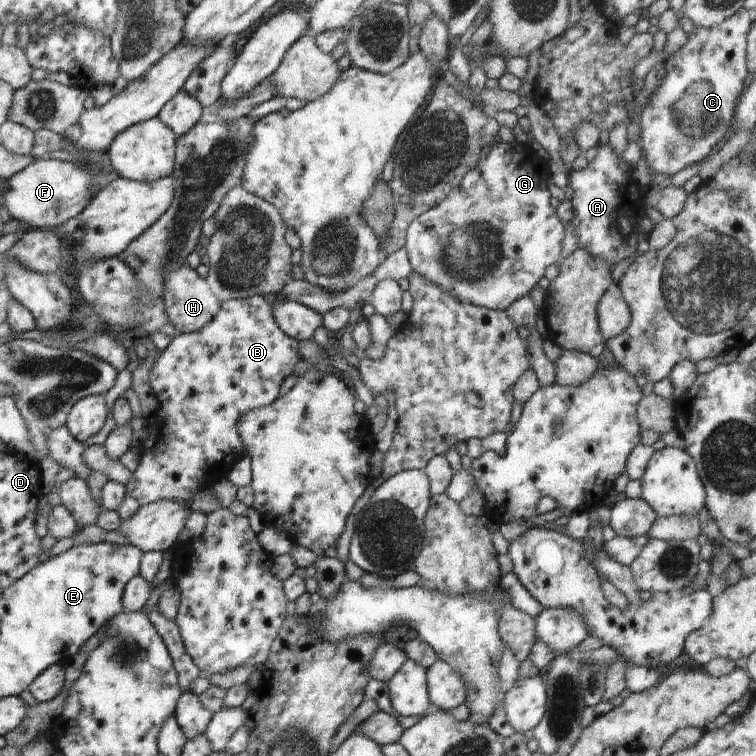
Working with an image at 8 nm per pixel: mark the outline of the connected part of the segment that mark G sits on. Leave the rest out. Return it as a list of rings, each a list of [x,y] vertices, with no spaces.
[[[500,141],[498,144],[492,146],[492,150],[490,150],[488,156],[483,160],[479,160],[476,166],[468,174],[465,174],[464,178],[461,178],[460,186],[452,189],[444,197],[444,200],[440,201],[440,204],[423,212],[407,226],[404,248],[406,249],[413,272],[422,276],[425,281],[430,281],[442,287],[447,293],[450,293],[460,301],[466,301],[473,305],[489,309],[505,311],[515,300],[528,295],[530,290],[538,285],[540,278],[544,276],[546,267],[554,264],[554,262],[559,262],[562,239],[565,233],[565,223],[558,218],[556,209],[553,209],[552,204],[550,204],[552,198],[550,191],[548,191],[548,185],[550,183],[549,174],[548,157],[542,154],[536,146],[518,143],[516,141],[511,144]]]

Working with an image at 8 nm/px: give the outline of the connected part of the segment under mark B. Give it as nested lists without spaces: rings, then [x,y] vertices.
[[[262,295],[249,296],[243,299],[230,299],[221,302],[218,314],[204,328],[194,333],[177,333],[172,338],[168,346],[160,354],[160,358],[155,360],[151,371],[149,372],[149,382],[152,388],[153,396],[158,399],[159,407],[153,418],[147,422],[148,440],[144,443],[146,454],[141,456],[138,468],[133,471],[131,478],[125,485],[127,494],[136,499],[140,506],[152,504],[159,500],[175,500],[182,503],[184,508],[190,509],[191,498],[197,490],[204,488],[212,488],[226,479],[229,472],[233,469],[236,462],[242,458],[244,454],[243,444],[237,429],[238,419],[240,415],[251,411],[255,408],[265,407],[272,404],[278,398],[281,384],[287,376],[293,374],[296,363],[299,359],[299,341],[290,338],[282,332],[282,329],[277,325],[271,311],[272,305],[269,304]]]

